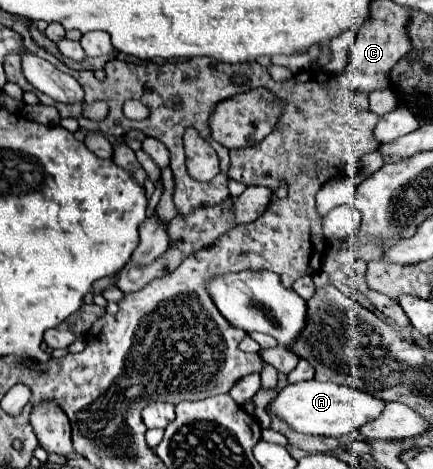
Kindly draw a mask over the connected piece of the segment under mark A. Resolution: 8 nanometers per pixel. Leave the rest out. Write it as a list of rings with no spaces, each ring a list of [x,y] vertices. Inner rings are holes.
[[[307,380],[299,384],[289,384],[287,388],[283,388],[269,406],[279,418],[291,424],[291,428],[295,428],[297,432],[339,438],[351,432],[359,432],[361,426],[375,420],[383,412],[385,400],[373,398],[371,394],[365,394],[357,388],[347,388],[333,382]]]

